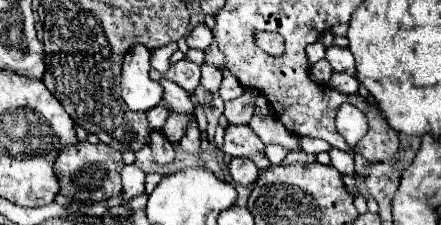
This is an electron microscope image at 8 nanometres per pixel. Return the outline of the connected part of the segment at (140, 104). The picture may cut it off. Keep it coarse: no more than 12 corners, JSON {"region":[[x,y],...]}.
{"region":[[135,44],[123,58],[121,98],[151,110],[163,86],[149,76],[151,50]]}

